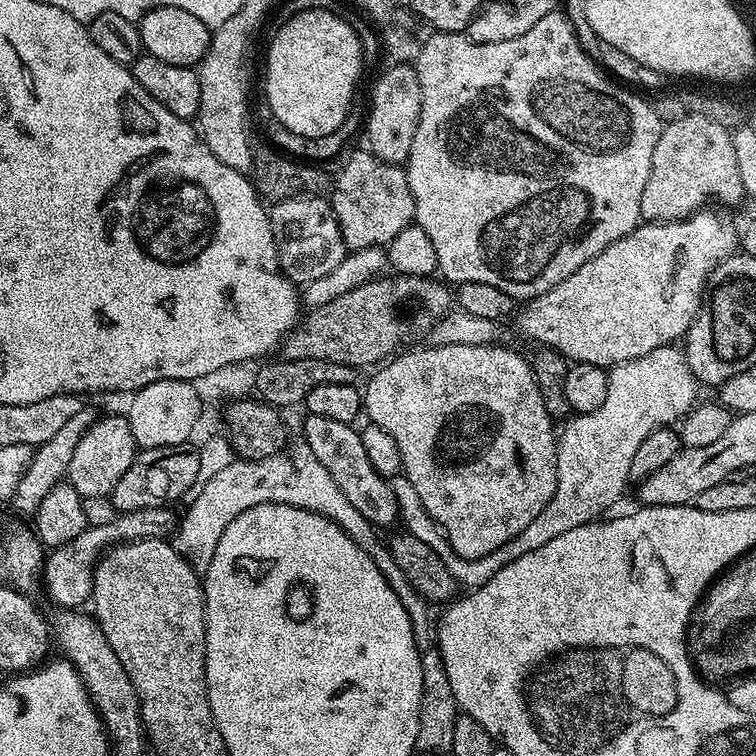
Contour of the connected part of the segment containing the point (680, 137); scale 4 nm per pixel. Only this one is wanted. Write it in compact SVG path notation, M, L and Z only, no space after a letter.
M694 113L661 127L658 146L654 146L654 158L650 162L650 178L646 178L646 190L642 190L640 215L645 221L686 220L696 212L707 209L711 200L717 200L720 203L717 205L728 206L724 204L736 204L744 199L744 187L738 174L738 162L734 159L734 142L729 129Z

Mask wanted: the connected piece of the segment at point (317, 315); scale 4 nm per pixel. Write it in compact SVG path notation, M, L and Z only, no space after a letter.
M384 274L350 290L350 294L342 294L342 298L334 298L334 302L326 302L326 306L311 309L288 333L278 352L285 360L318 358L326 362L342 362L351 368L363 370L367 364L379 365L397 355L405 346L416 342L411 340L416 340L419 336L427 337L440 319L448 315L453 304L453 289L445 286L439 279L432 276Z

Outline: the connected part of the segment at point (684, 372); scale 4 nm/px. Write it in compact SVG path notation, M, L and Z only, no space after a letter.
M676 346L650 350L650 354L642 354L642 358L612 365L602 406L590 414L569 415L563 421L564 429L559 429L556 442L558 482L554 498L550 498L546 510L542 510L542 514L538 514L538 518L534 518L522 534L506 542L506 546L494 550L494 554L486 554L477 560L467 560L458 555L430 514L426 514L410 478L401 474L391 477L390 483L398 502L398 518L403 531L426 542L426 546L430 546L430 550L446 562L446 570L454 574L457 585L464 587L465 584L468 590L480 588L490 582L502 566L514 562L514 558L522 558L522 554L530 554L538 550L538 546L546 546L546 542L558 538L558 534L566 534L566 530L574 530L574 526L601 519L607 508L614 507L624 487L630 484L630 464L638 446L655 431L667 429L683 420L697 403L696 388L698 381L688 365L688 357Z

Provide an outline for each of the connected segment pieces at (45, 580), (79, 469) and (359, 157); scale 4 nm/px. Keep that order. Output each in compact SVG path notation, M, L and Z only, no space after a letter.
M165 506L162 508L143 508L142 510L134 510L133 512L121 512L116 514L108 525L88 527L82 534L78 534L78 538L74 538L74 542L66 542L47 553L42 569L42 588L44 584L49 598L58 604L56 606L59 609L76 610L81 607L79 604L87 605L92 599L92 575L96 569L97 562L100 561L101 555L107 552L109 548L130 540L164 538L169 534L175 533L178 527L178 516L177 513L174 514L172 511L171 507Z
M101 415L90 426L90 430L82 434L82 442L78 442L74 458L70 458L67 483L72 484L74 490L78 490L78 494L84 498L111 497L114 486L118 486L118 478L130 470L130 462L134 462L137 451L127 415Z
M363 150L356 152L340 168L340 173L335 173L330 189L332 209L336 221L340 223L344 247L348 250L357 248L384 248L394 238L394 234L406 230L408 224L416 218L414 210L414 194L410 194L410 182L407 171L401 165L388 164L380 160L371 152Z

